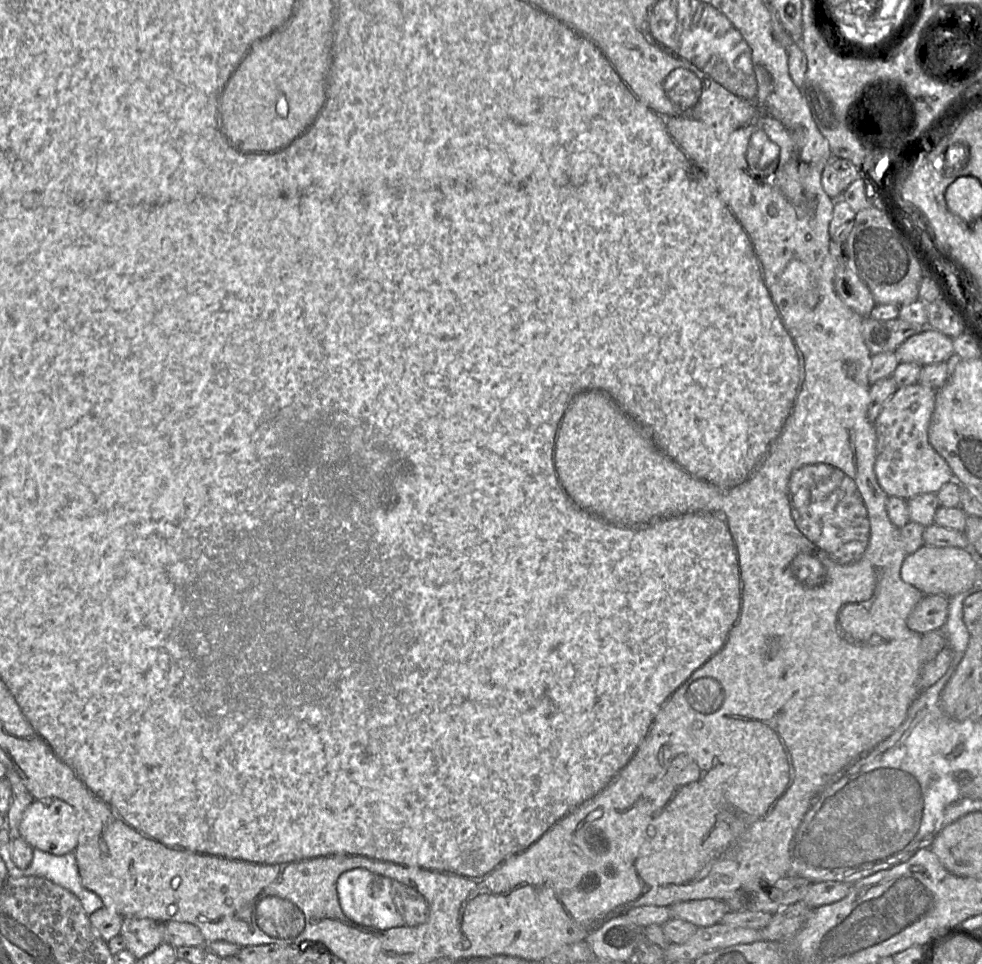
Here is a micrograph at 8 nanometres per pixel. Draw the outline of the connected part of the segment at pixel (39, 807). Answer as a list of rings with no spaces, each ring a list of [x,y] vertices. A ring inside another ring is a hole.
[[[57,799],[33,800],[25,809],[17,834],[32,848],[53,855],[64,855],[75,850],[80,833],[80,821],[74,808]]]

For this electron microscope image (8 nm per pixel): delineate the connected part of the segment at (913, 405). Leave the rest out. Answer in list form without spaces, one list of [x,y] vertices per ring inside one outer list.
[[[920,383],[898,388],[885,403],[874,422],[876,431],[875,474],[883,491],[890,497],[904,500],[925,493],[936,494],[943,485],[954,480],[954,475],[947,462],[934,450],[928,440],[928,428],[935,406],[936,390]]]

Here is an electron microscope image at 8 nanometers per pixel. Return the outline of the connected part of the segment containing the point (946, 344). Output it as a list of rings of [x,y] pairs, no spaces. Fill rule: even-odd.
[[[924,328],[910,336],[894,353],[899,362],[920,366],[956,359],[952,339],[934,328]]]

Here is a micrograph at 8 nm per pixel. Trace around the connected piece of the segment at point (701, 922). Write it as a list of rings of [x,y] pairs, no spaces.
[[[717,899],[678,902],[668,908],[672,917],[690,922],[699,928],[719,923],[729,911],[727,904]]]

